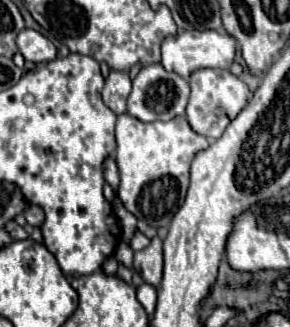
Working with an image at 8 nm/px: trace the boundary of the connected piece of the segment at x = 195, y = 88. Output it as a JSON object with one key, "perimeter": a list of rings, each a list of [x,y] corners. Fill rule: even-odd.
{"perimeter":[[[198,69],[190,75],[188,83],[192,89],[190,101],[186,105],[186,117],[190,127],[204,137],[218,139],[224,133],[224,129],[230,125],[230,121],[234,121],[234,117],[238,117],[238,113],[246,107],[250,93],[246,83],[226,69]]]}

